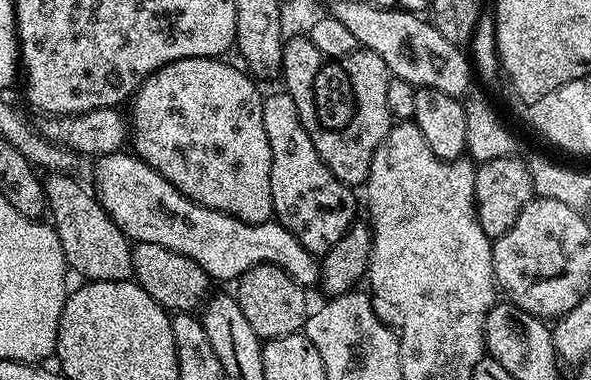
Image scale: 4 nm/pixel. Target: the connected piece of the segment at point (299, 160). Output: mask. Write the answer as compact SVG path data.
M279 90L262 101L264 110L264 134L268 134L268 146L272 150L272 202L277 223L282 224L313 256L325 256L340 238L344 238L351 224L355 223L354 211L360 204L354 201L355 189L340 182L332 170L316 154L308 130L300 122L296 102L289 92Z

